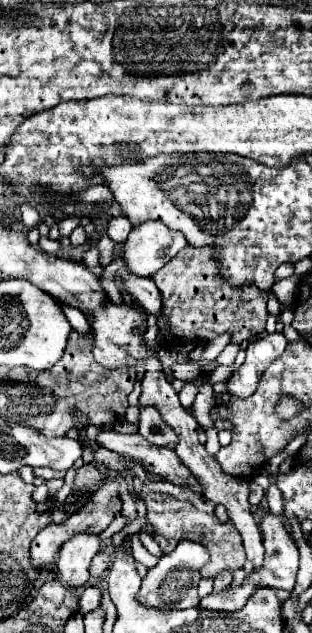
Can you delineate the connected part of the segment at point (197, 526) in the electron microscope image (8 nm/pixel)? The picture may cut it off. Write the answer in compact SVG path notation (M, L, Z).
M147 482L141 490L131 490L131 494L145 500L147 520L151 522L151 526L155 530L163 528L163 534L169 534L167 530L175 528L173 530L175 532L175 536L173 536L175 542L195 540L195 542L203 544L205 548L209 548L211 558L199 570L199 572L203 572L205 578L215 578L223 570L235 572L237 568L241 568L245 564L245 552L243 552L243 542L241 542L239 532L235 530L235 526L231 522L221 524L215 518L215 506L211 502L207 502L201 494L195 494L189 488L181 488L181 486L175 486L175 484L169 484L169 482Z

